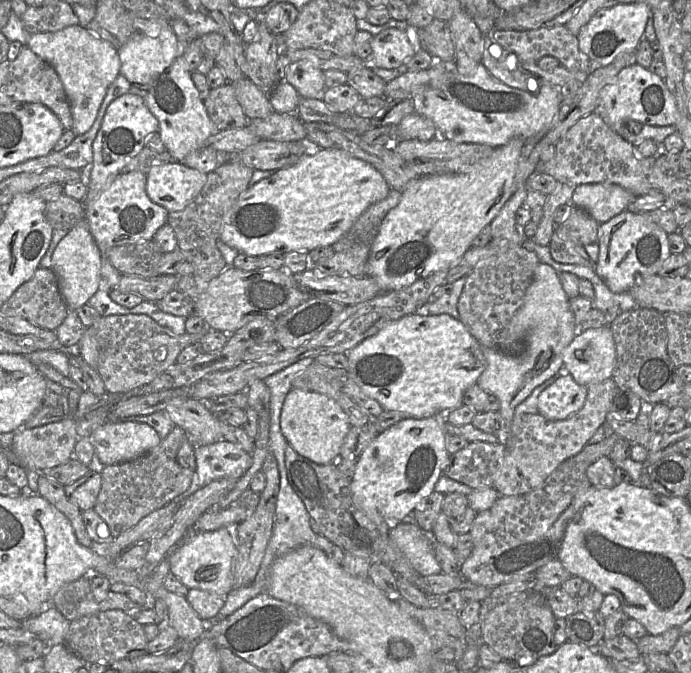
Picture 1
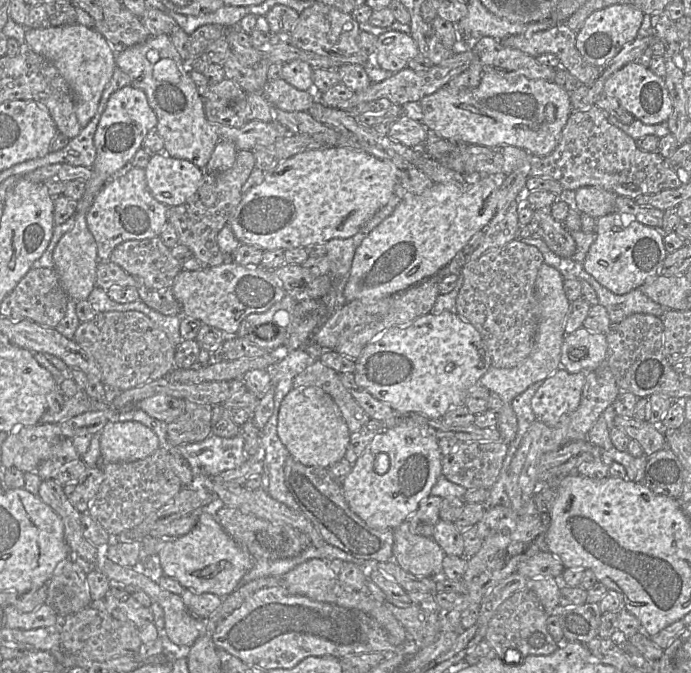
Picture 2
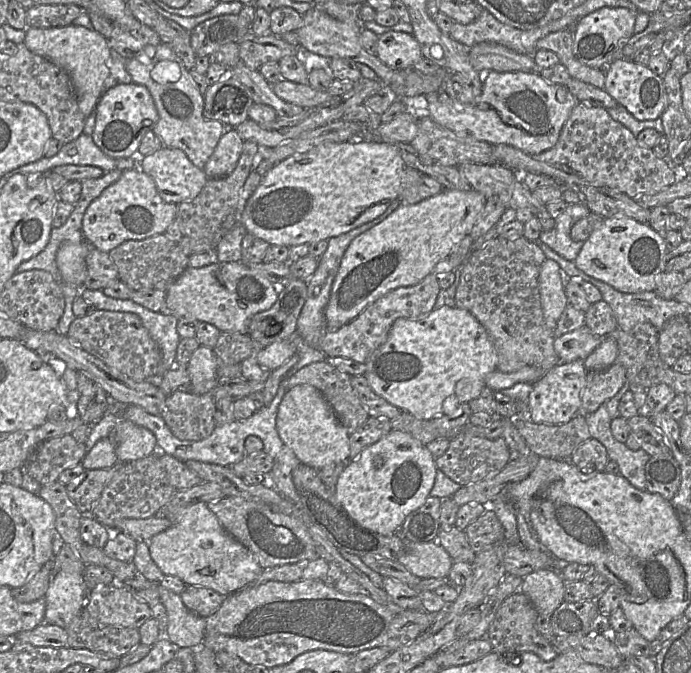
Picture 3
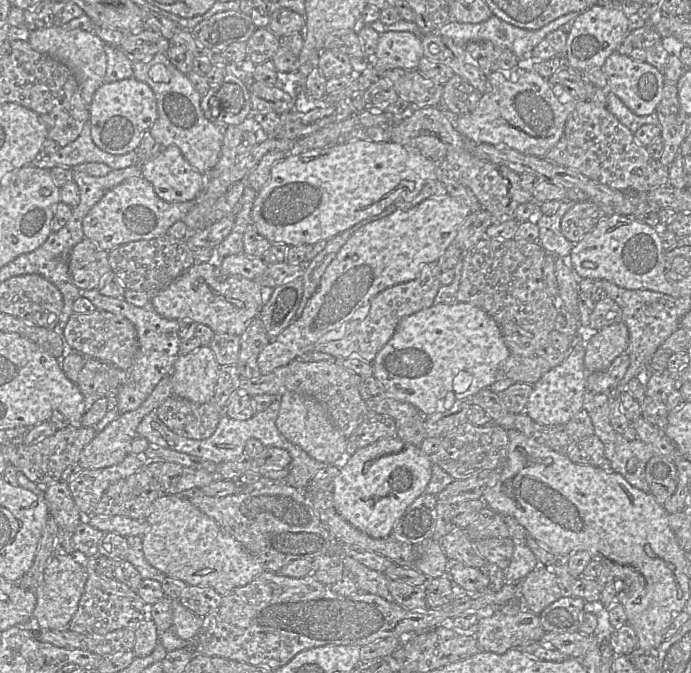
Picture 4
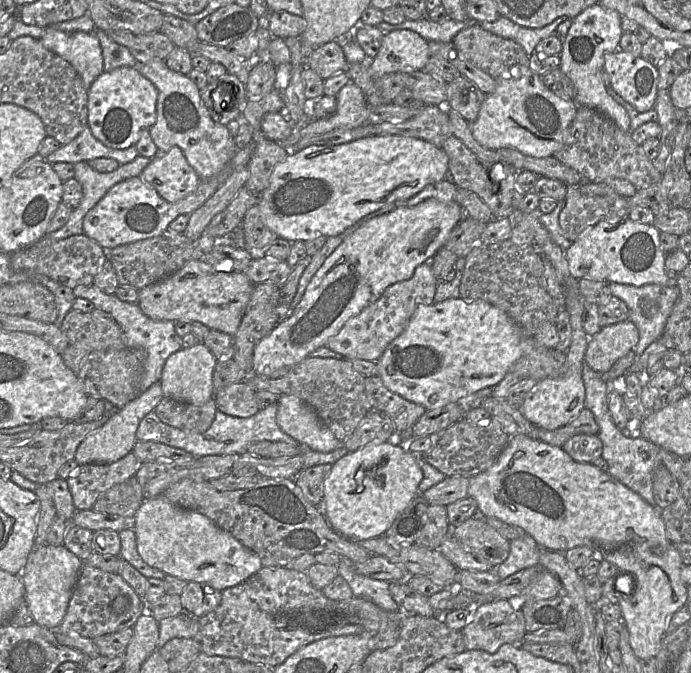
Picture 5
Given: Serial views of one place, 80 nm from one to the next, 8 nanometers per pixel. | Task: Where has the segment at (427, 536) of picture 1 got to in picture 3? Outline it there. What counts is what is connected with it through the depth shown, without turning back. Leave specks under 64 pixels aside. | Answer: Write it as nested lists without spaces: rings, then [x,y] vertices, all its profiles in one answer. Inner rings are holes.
[[[436,540],[404,541],[404,552],[398,561],[409,572],[421,579],[447,579],[453,563],[449,554]]]

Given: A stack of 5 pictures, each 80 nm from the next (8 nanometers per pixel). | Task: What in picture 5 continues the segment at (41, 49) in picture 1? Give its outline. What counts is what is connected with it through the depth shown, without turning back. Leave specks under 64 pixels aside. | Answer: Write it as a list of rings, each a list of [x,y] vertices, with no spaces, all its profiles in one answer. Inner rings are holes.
[[[45,27],[39,40],[45,48],[73,66],[86,89],[104,72],[102,48],[94,33],[66,32]]]

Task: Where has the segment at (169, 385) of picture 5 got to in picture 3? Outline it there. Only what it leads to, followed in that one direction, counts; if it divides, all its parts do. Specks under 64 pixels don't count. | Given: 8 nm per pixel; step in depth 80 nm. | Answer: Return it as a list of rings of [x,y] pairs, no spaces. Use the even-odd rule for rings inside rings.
[[[202,345],[196,349],[186,366],[191,379],[191,392],[205,394],[214,389],[219,383],[217,380],[219,366],[219,360],[213,349]]]

